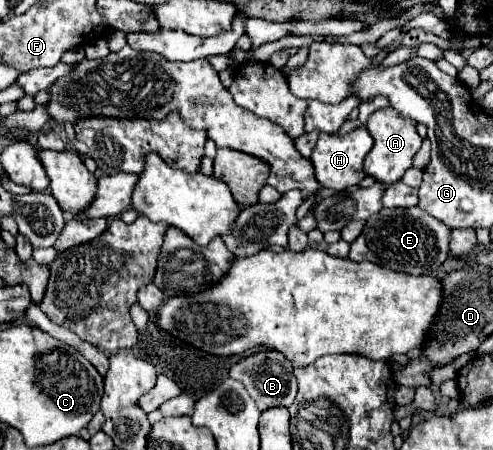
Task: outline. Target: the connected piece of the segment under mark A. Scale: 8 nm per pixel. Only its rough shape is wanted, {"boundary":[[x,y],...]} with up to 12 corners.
{"boundary":[[386,107],[370,115],[364,173],[400,181],[422,145],[414,121]]}

